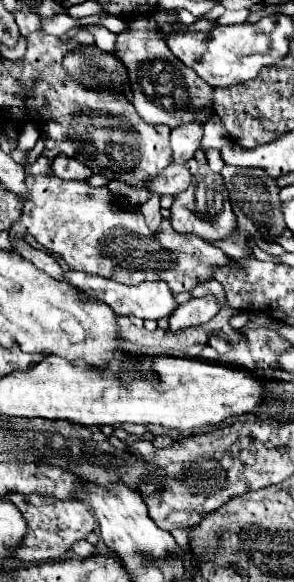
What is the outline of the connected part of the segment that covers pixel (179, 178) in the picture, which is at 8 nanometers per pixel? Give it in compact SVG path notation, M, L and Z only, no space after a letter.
M169 165L163 171L159 171L155 179L149 179L149 183L143 183L143 187L157 195L175 195L187 189L189 179L191 175L183 165Z

